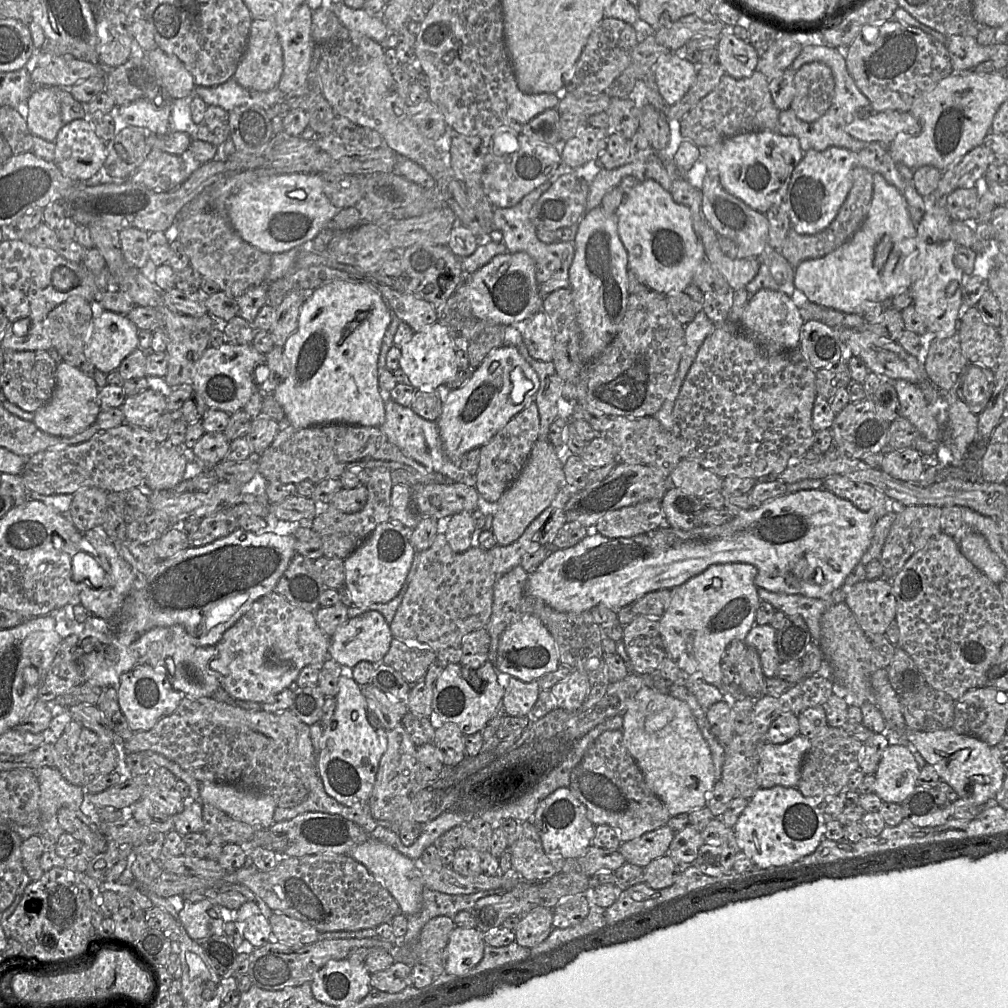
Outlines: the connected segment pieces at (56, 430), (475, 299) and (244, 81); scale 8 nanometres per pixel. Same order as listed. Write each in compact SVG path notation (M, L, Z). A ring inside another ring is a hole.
M61 361L56 367L56 387L50 401L34 412L33 422L44 433L59 437L71 437L95 423L99 413L99 387L93 377Z
M525 252L495 256L488 264L468 275L468 301L473 314L488 323L510 326L542 310L535 263Z
M252 20L245 53L233 78L242 87L268 91L277 87L283 72L282 47L270 20Z

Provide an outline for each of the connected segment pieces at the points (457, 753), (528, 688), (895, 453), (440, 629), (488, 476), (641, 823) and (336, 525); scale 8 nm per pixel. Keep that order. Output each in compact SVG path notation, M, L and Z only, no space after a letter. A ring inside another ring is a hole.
M453 723L435 729L433 744L441 752L446 767L456 767L466 758L465 736Z
M514 677L507 679L501 705L512 717L526 717L534 706L540 692L537 680L524 682Z
M915 448L886 449L881 470L889 476L906 482L917 482L925 470L921 453Z
M439 531L432 545L419 552L416 573L390 623L392 636L408 642L420 643L435 652L460 645L467 634L487 624L491 615L493 590L497 578L485 550L471 546L464 552L456 553L450 548L444 531Z
M531 402L480 448L480 463L474 486L488 502L498 502L522 472L534 443L539 440L540 417L537 403Z
M621 730L605 731L595 740L581 762L571 772L569 788L585 805L588 819L595 826L606 824L614 828L621 842L630 841L665 826L671 816L662 800L648 788L643 773L624 746Z
M378 467L369 471L367 483L368 498L365 506L355 513L343 513L330 506L319 510L314 517L311 529L321 538L323 556L346 559L374 531L377 525L390 520L392 480L390 470Z

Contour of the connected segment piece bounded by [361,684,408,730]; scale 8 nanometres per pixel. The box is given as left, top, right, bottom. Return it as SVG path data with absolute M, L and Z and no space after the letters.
M375 686L361 687L369 712L374 713L385 730L391 730L401 723L408 712L407 705L393 700Z

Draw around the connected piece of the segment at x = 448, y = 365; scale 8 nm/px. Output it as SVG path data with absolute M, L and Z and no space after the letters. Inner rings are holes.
M435 323L415 332L406 344L400 347L400 368L407 375L410 385L415 390L432 391L444 389L456 376L459 367L457 364L456 347L447 327Z

